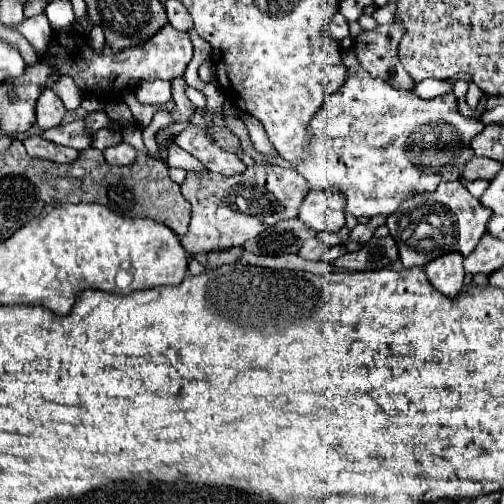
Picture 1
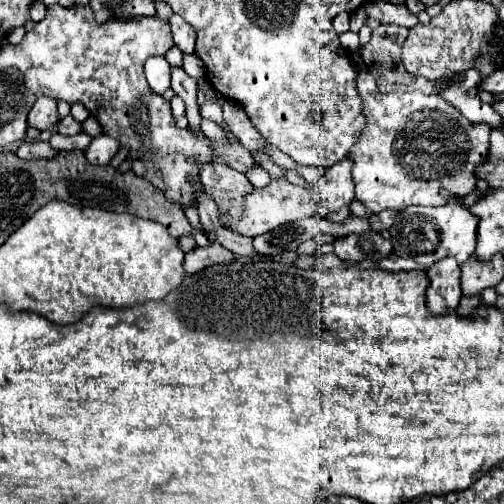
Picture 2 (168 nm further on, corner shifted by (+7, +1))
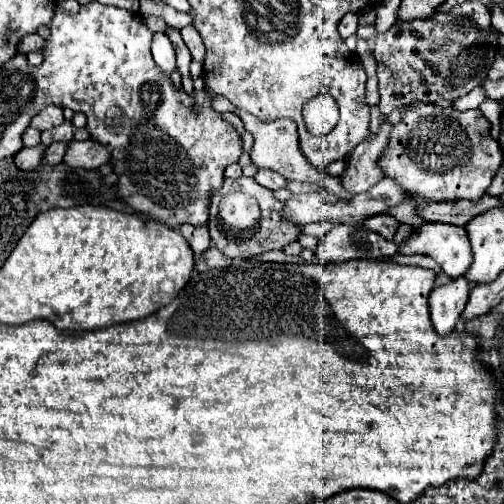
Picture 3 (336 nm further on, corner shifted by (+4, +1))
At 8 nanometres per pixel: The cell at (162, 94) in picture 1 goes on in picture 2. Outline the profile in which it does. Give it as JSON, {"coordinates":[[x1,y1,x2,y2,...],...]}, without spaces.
{"coordinates":[[152,56,144,64,146,80,156,94,164,94,170,88,170,64,166,58]]}

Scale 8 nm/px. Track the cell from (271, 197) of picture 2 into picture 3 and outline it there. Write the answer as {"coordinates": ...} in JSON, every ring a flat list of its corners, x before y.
{"coordinates":[[381,180,369,192,357,194,349,202,341,200,341,198,329,194,329,192,325,192,325,194,323,192,295,194,293,198,289,198,289,200,283,202,283,208,281,208,279,214,281,214,283,220,291,220,297,226,305,226,305,224,311,224,311,222,323,222,323,220,329,220,333,224,355,224,355,222,363,222,371,214,381,214,389,206,397,206,399,202,403,202,403,190,399,190,395,186,395,182,391,182,391,180]]}

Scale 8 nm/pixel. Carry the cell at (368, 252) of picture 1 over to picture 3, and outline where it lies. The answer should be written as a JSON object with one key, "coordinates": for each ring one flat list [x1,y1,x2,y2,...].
{"coordinates":[[339,224,319,242,317,254,323,262,347,262,355,258,383,260,397,254,397,244,365,230,361,224]]}

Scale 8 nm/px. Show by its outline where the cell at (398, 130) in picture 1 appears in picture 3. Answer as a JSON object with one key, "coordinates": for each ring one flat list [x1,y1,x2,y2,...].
{"coordinates":[[413,102,409,106,403,106,401,122,393,126,393,132,389,134,389,144,381,158,377,160,377,166,381,168,383,176,397,182,399,188,407,192,409,204,421,206,429,202,441,202,441,200,479,200,483,196,499,170,503,162,503,150,497,140,489,134,491,124,481,114,481,110,465,110,459,112,451,106,439,108,431,102]]}

